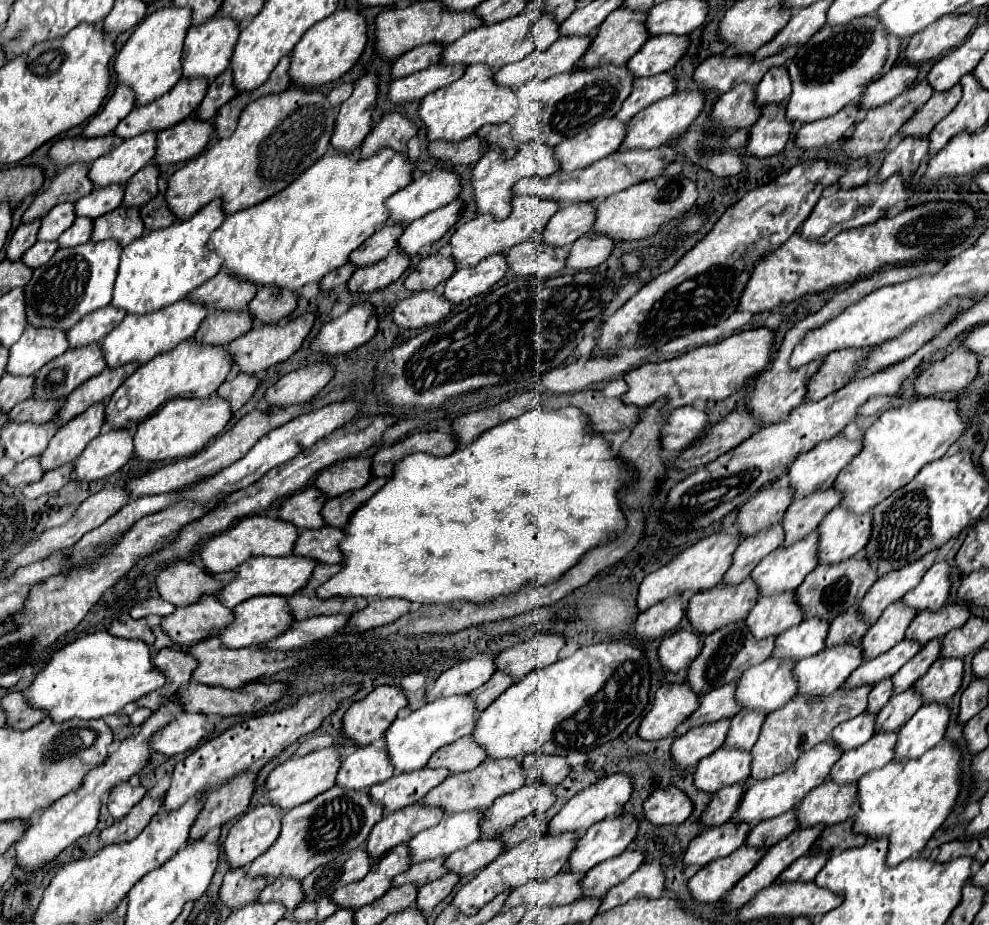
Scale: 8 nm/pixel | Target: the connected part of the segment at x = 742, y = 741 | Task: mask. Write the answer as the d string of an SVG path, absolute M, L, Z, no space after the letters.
M738 712L730 722L730 732L724 740L724 748L738 748L742 752L748 752L760 734L764 712Z

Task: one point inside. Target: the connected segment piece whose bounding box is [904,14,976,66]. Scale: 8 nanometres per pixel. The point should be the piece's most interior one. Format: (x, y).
(948, 32)

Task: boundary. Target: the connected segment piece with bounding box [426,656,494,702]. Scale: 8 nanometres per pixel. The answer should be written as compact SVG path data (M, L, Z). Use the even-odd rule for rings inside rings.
M472 656L472 660L466 660L464 664L456 664L456 668L442 672L434 682L434 686L426 692L426 702L448 696L470 694L472 690L488 682L492 674L494 674L492 656Z

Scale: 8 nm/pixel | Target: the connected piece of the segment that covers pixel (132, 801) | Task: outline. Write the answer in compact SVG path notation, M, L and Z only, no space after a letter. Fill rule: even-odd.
M120 784L120 788L114 788L108 796L108 810L110 814L120 820L124 818L132 806L136 806L142 798L146 796L144 786L130 786L130 784Z

